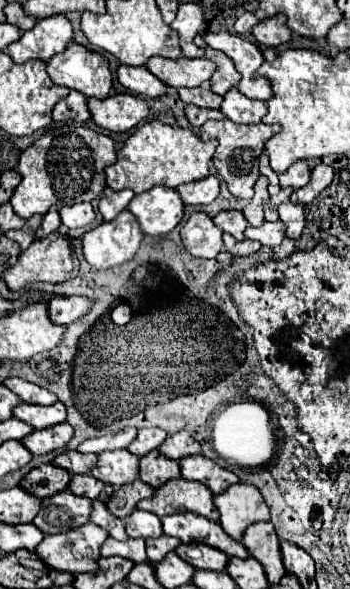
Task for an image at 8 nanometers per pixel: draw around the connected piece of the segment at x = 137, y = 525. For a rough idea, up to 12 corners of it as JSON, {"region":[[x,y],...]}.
{"region":[[132,511],[124,519],[128,537],[160,537],[154,513]]}

